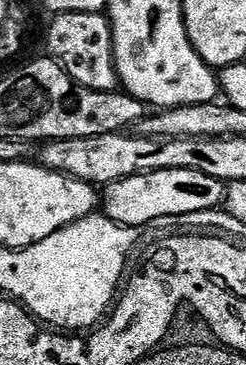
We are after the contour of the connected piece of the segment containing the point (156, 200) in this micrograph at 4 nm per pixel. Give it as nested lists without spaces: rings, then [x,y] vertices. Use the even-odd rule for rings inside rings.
[[[195,169],[157,170],[128,176],[105,186],[100,194],[100,210],[121,226],[143,226],[152,220],[217,209],[225,199],[225,187],[218,178]]]

